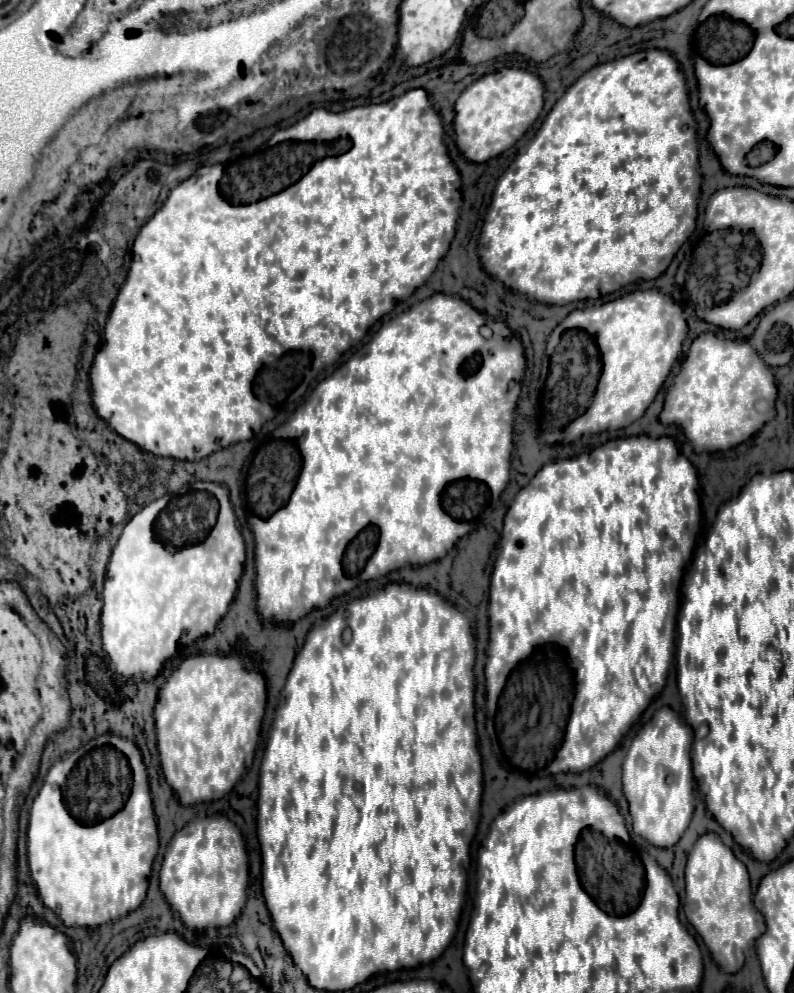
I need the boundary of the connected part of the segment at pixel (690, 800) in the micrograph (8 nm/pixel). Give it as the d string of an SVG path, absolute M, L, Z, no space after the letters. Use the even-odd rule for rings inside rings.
M670 706L654 712L650 722L636 734L622 766L622 788L634 818L632 828L650 844L668 848L674 846L688 828L694 814L694 776L690 748L694 730ZM668 774L672 782L668 784Z

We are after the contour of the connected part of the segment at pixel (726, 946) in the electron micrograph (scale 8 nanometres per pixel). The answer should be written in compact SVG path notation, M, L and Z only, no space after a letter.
M714 832L702 834L688 854L684 914L726 972L736 972L744 964L748 944L764 934L766 924L754 908L748 870Z

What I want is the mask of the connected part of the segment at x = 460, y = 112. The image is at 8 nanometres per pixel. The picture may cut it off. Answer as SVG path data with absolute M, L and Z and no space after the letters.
M502 68L472 82L456 100L456 144L460 152L472 162L486 162L510 146L514 146L522 134L540 116L544 104L542 80L522 68Z

